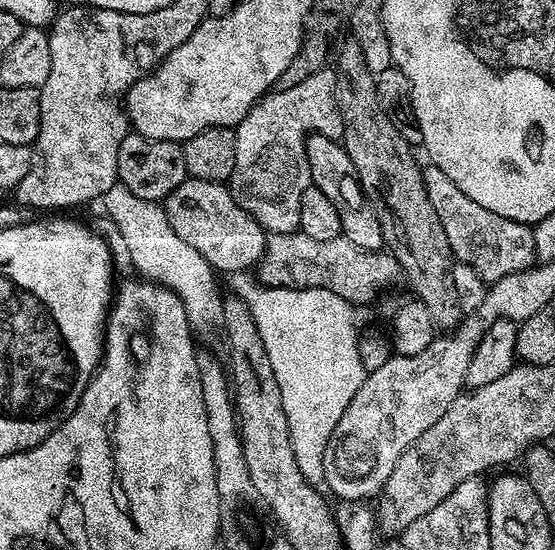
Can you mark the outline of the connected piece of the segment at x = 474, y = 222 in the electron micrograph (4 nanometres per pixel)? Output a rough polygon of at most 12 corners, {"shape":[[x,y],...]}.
{"shape":[[422,171],[456,262],[485,284],[537,261],[533,227]]}

